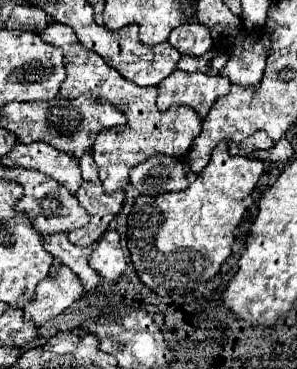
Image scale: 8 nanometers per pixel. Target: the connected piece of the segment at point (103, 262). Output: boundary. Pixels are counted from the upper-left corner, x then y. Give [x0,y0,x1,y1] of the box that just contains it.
[88,230,126,280]

